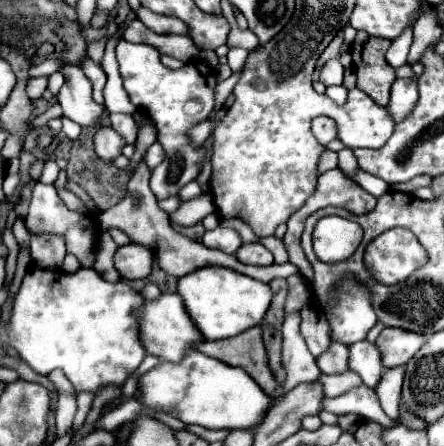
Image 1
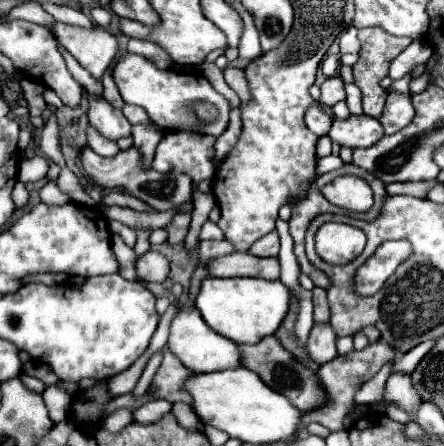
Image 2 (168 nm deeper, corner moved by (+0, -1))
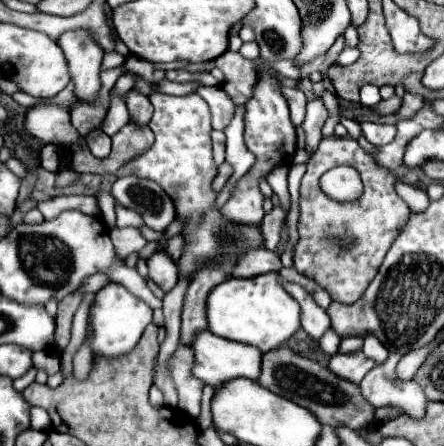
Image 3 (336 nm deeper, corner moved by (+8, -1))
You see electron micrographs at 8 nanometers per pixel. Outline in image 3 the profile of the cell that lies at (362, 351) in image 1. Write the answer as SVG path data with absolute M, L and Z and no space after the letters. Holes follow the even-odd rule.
M328 329L326 333L324 333L324 337L320 337L320 349L326 353L326 355L336 355L338 353L338 345L340 345L340 337L332 331L332 329Z

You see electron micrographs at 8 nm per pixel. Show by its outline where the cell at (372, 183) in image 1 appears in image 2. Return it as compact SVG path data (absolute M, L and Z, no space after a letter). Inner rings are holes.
M329 155L318 159L317 175L339 169L344 166L344 162L339 156Z

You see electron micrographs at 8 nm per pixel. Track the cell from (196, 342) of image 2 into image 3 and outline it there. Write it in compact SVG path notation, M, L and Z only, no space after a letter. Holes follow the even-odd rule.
M198 331L192 337L190 343L192 351L194 351L194 365L192 365L192 375L198 377L200 381L204 381L206 385L220 385L232 377L248 377L248 379L258 379L260 375L260 349L256 347L248 347L244 343L236 343L236 341L228 341L224 337L212 335L210 331Z

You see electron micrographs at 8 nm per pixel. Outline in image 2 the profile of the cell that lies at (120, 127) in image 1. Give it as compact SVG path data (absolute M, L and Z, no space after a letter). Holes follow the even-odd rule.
M108 69L108 71L102 75L102 85L104 85L104 97L106 97L114 107L122 109L124 101L122 101L120 93L118 93L118 87L116 87L114 79L112 79L112 69Z

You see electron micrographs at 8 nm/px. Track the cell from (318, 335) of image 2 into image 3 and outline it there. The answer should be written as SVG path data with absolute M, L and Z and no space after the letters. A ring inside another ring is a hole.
M282 281L284 289L298 301L300 309L302 309L302 329L314 339L318 341L328 329L330 329L330 319L326 315L324 309L320 309L312 295L308 295L308 291L304 291L300 285L294 285L294 283L286 283Z

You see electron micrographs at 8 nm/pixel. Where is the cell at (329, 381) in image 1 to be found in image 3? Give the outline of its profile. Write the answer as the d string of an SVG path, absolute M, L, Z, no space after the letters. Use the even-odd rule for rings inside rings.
M390 355L384 363L368 371L360 383L362 397L376 409L396 407L402 411L402 415L408 415L410 419L420 421L424 419L428 399L424 391L420 391L420 385L416 381L400 383L396 379L394 369L398 361L400 361L400 355Z

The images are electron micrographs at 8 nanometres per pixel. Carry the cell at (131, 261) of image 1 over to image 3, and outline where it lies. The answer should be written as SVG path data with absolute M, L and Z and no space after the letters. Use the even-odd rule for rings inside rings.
M156 251L152 257L148 257L148 277L162 291L168 291L178 281L178 267L172 263L172 259L164 251Z

